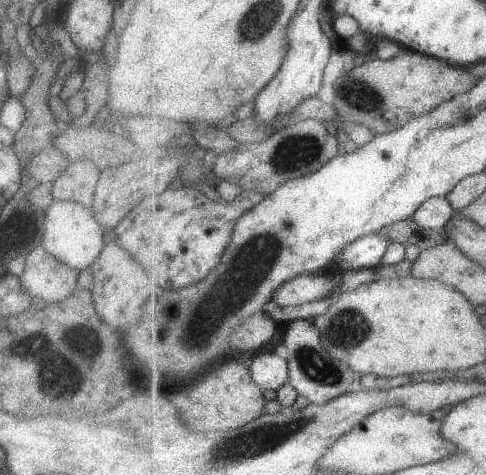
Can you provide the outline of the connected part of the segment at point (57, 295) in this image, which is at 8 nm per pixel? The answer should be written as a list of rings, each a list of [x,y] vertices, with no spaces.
[[[42,246],[37,247],[24,257],[24,269],[18,277],[21,281],[21,287],[27,295],[31,295],[31,298],[41,298],[49,303],[65,300],[79,287],[76,281],[78,272],[75,269],[69,269],[63,263],[59,263]]]

